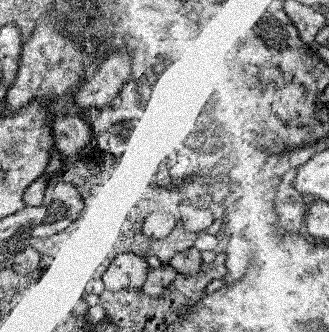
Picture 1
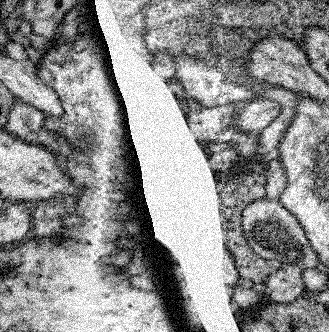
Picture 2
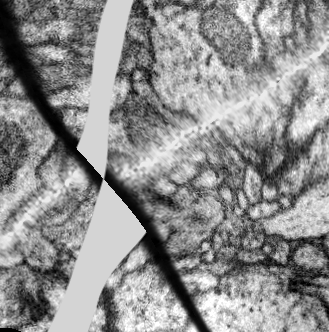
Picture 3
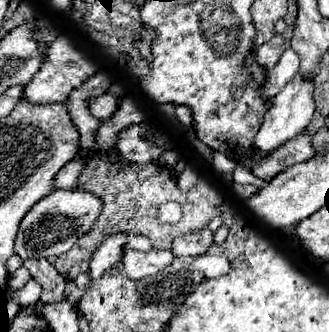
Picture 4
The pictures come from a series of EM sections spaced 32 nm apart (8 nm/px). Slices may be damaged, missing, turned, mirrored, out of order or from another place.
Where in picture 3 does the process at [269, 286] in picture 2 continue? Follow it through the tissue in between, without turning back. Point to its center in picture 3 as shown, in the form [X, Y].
[42, 256]

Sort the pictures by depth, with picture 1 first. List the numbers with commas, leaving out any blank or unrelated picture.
1, 2, 3, 4

